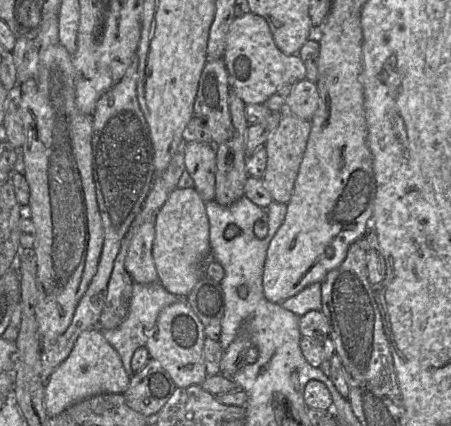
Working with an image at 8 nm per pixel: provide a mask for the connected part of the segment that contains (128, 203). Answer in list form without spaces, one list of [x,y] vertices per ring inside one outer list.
[[[135,58],[121,80],[105,92],[96,104],[93,114],[92,168],[104,233],[103,246],[96,273],[78,302],[70,325],[48,349],[41,349],[41,375],[44,381],[67,358],[78,336],[83,331],[97,327],[122,239],[140,212],[156,177],[150,131],[137,99],[137,78],[138,59]]]

